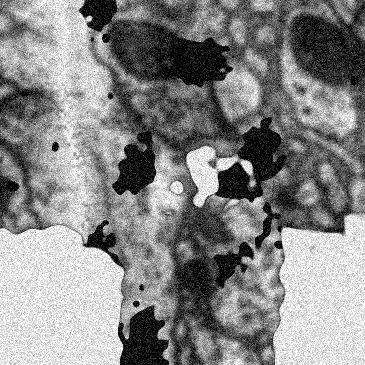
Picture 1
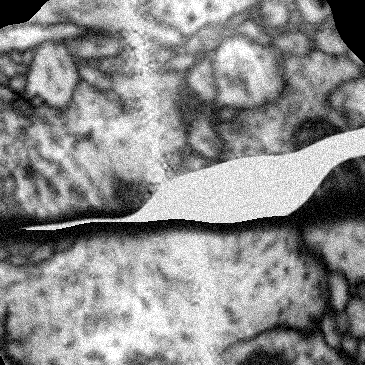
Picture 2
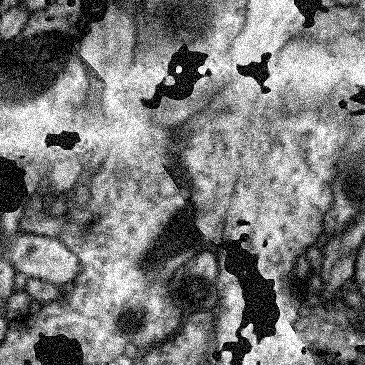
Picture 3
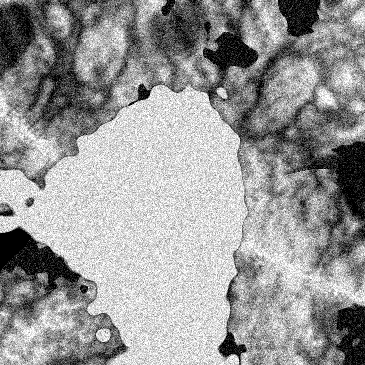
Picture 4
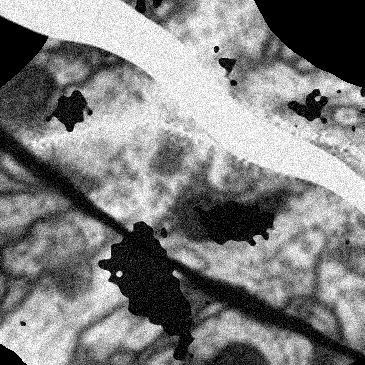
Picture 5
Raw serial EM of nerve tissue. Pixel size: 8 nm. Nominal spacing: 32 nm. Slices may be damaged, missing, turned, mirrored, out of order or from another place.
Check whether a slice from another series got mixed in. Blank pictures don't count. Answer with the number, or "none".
none

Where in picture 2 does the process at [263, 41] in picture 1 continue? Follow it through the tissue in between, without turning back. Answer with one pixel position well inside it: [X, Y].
[272, 13]

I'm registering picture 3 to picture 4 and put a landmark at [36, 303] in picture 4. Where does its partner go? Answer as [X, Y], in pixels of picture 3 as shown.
[28, 317]

